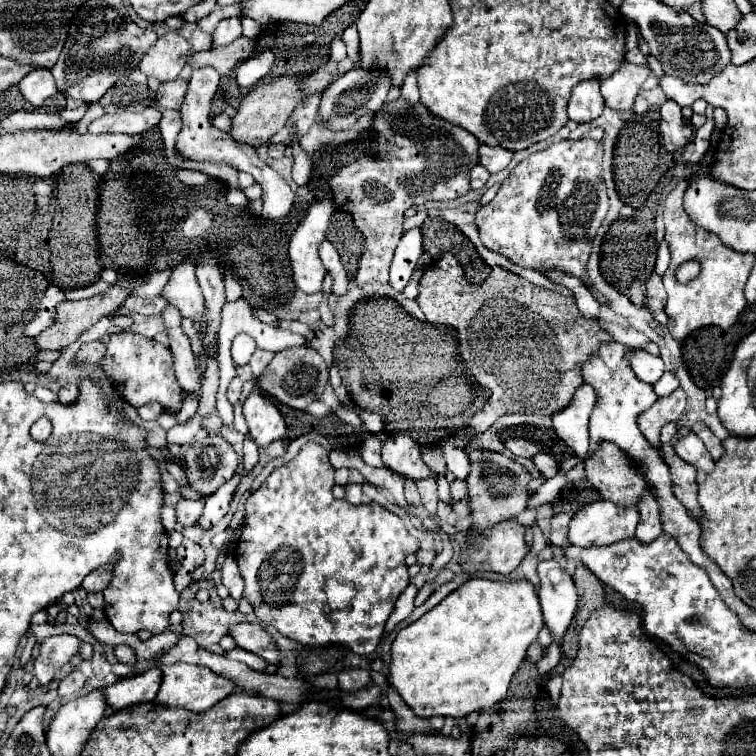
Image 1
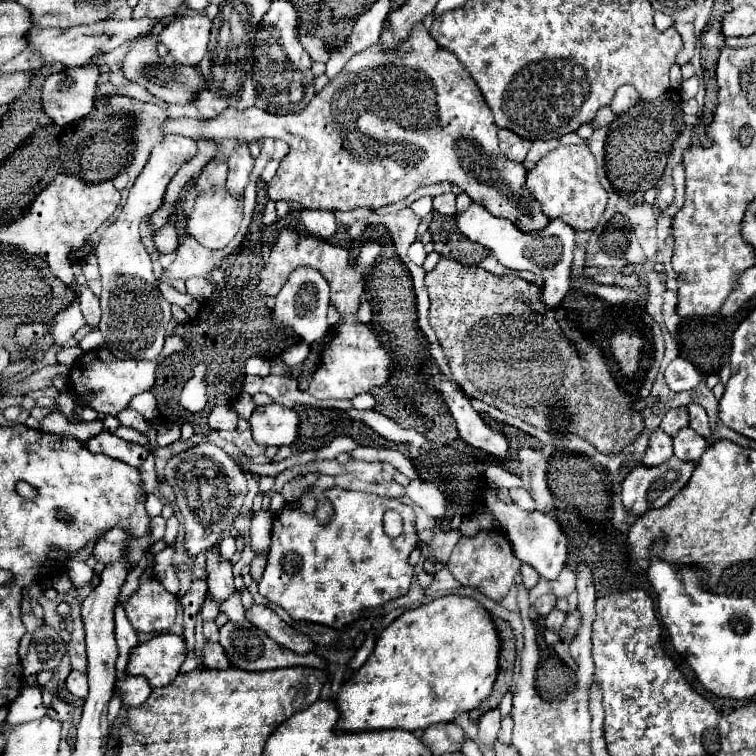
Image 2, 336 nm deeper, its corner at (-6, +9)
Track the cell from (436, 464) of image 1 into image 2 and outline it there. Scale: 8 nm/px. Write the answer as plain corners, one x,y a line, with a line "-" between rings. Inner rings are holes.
485,489
485,505
501,523
501,531
507,535
511,549
521,563
531,565
543,579
555,579
561,573
567,559
567,537
553,517
541,511
523,511
515,503
503,503
493,489

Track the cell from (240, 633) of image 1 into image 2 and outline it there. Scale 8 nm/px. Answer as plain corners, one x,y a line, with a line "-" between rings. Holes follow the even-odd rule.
209,551
205,567
207,567
209,595
219,599
219,601
229,599
229,595
235,593
233,573
231,573
231,561
223,559
217,551

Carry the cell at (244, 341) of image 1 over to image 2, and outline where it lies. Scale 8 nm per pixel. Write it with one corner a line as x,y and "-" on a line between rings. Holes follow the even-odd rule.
249,357
247,359
247,365
245,365
245,371
249,375
259,375
259,377
267,377
271,371
269,371
269,361
267,359
261,359
261,357

